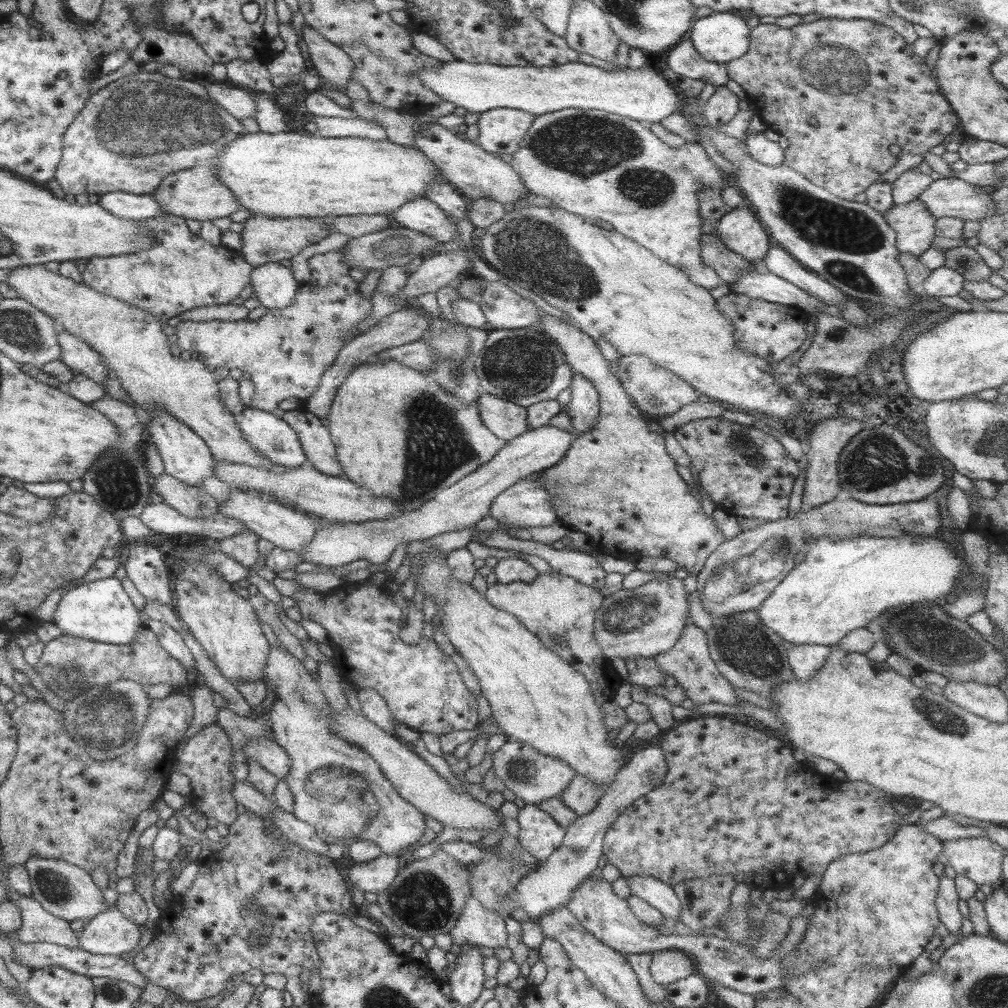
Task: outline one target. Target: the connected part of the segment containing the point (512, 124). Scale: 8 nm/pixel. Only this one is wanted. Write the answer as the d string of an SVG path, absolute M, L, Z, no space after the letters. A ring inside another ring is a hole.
M493 108L479 114L478 146L492 154L514 154L534 115L515 108Z

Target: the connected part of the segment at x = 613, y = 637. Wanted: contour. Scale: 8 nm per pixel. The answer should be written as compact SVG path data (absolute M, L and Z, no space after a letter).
M674 576L653 578L641 587L620 589L610 597L604 597L596 612L594 636L610 662L616 657L622 660L655 657L676 647L678 640L684 637L689 616L688 593L682 581Z

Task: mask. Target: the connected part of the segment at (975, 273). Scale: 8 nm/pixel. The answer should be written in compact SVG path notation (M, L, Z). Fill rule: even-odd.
M967 245L958 248L948 248L944 251L946 268L956 270L965 280L972 282L988 281L992 275L991 269L986 266L984 259L974 247Z

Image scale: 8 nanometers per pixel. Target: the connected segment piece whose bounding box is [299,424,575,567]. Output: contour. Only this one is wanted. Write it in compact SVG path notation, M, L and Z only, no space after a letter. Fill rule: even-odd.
M550 424L530 429L519 437L507 441L490 462L464 476L450 488L444 488L420 509L406 512L394 519L344 523L320 529L314 535L312 543L304 547L299 555L306 562L324 566L342 566L360 559L379 565L389 561L390 555L396 552L397 545L401 543L424 541L438 534L472 529L477 522L489 516L492 500L498 494L520 480L540 474L558 464L574 438L570 432Z

